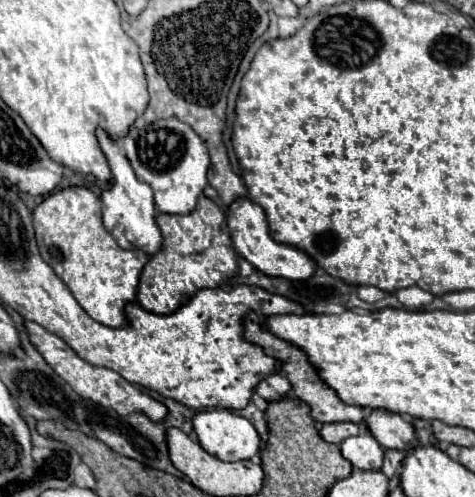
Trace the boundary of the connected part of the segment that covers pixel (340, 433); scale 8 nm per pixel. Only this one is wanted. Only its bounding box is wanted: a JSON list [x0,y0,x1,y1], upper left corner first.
[319,421,361,445]

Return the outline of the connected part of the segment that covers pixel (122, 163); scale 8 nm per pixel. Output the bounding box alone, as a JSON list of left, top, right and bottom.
[97,127,161,255]

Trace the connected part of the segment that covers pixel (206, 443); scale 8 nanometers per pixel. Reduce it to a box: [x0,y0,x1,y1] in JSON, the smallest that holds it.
[193,409,259,461]

